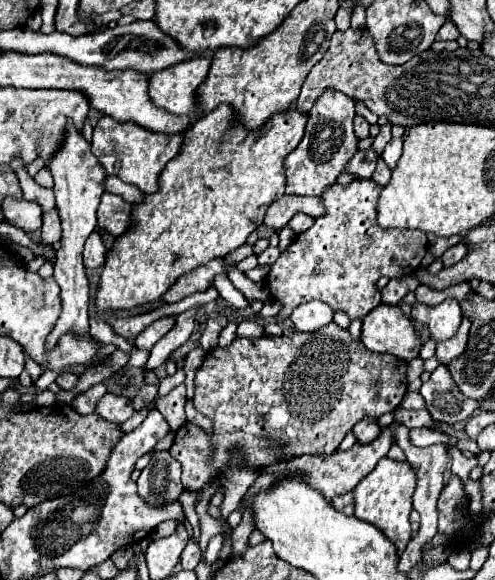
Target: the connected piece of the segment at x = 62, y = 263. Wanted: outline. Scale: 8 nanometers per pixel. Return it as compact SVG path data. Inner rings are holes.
M68 124L68 136L64 148L52 158L50 172L54 176L54 194L56 194L56 208L58 216L62 220L62 248L56 252L56 264L54 264L54 278L58 286L62 288L62 314L48 336L48 348L54 348L54 344L60 340L62 334L74 332L74 334L88 334L88 280L84 274L82 264L82 248L86 238L96 228L96 210L100 204L100 198L104 194L104 182L106 182L106 170L102 164L92 156L90 144L84 140L78 130Z

